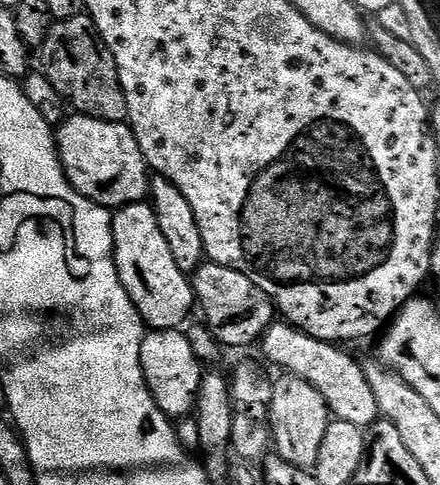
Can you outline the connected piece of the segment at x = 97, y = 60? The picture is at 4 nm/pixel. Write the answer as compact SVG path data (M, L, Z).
M74 16L54 21L41 42L39 53L40 74L47 80L47 84L51 84L58 99L68 109L70 106L70 111L101 121L120 122L125 118L125 97L121 85L117 83L117 71L103 53L93 23L88 17Z

